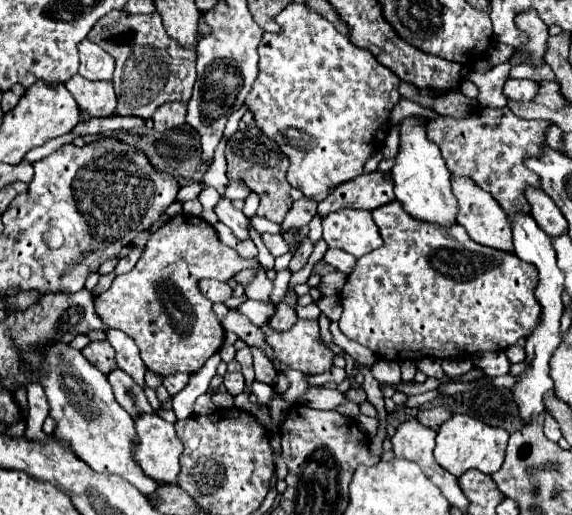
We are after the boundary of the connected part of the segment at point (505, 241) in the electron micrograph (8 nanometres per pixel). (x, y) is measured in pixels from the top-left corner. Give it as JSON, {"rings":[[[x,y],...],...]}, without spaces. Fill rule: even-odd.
{"rings":[[[460,177],[452,181],[452,189],[454,195],[460,203],[460,213],[458,213],[458,225],[462,225],[466,229],[466,233],[472,237],[472,241],[486,245],[486,247],[494,247],[498,251],[506,251],[512,253],[512,229],[510,229],[510,221],[506,217],[506,213],[500,209],[500,205],[494,201],[494,197],[490,197],[490,193],[482,191],[480,187],[476,187],[472,181],[468,181],[468,177]]]}

